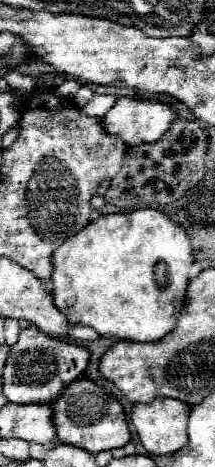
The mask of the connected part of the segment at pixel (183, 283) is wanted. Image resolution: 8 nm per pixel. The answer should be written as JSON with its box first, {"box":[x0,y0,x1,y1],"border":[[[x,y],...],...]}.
{"box":[53,208,193,342],"border":[[[155,208],[129,214],[101,214],[71,236],[53,256],[53,298],[69,324],[93,328],[99,336],[155,342],[177,324],[187,298],[193,248],[185,230]]]}

